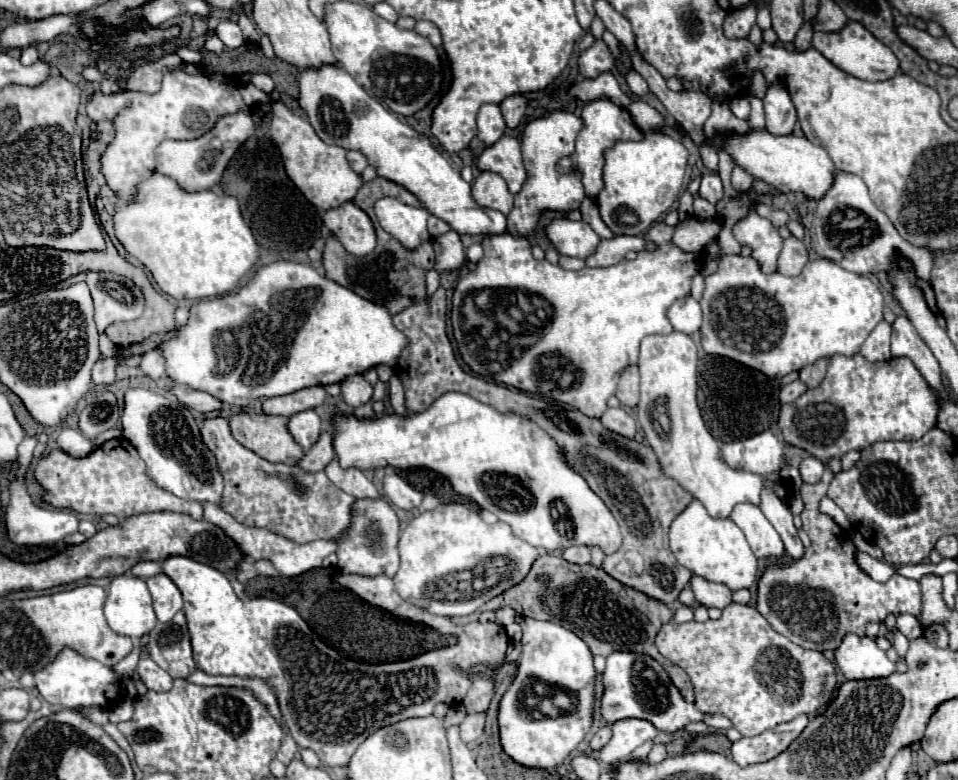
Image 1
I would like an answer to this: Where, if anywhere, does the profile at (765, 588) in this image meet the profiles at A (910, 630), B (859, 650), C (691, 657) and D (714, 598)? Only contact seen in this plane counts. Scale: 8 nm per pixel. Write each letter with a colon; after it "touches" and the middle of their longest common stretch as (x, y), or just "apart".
A: touches (907, 613)
B: touches (844, 635)
C: touches (784, 635)
D: apart

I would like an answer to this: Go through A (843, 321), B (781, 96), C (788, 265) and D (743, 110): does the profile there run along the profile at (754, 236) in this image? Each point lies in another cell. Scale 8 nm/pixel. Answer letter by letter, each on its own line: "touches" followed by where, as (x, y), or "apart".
A: touches (758, 265)
B: apart
C: touches (778, 255)
D: apart

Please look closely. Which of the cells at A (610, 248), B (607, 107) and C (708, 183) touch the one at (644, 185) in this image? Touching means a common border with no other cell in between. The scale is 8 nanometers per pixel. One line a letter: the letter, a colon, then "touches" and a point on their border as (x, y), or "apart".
A: touches (629, 234)
B: touches (603, 158)
C: apart

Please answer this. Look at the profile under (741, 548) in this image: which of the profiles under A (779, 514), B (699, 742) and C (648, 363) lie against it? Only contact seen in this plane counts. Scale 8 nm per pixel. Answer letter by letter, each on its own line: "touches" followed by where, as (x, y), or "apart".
A: apart
B: apart
C: touches (707, 510)

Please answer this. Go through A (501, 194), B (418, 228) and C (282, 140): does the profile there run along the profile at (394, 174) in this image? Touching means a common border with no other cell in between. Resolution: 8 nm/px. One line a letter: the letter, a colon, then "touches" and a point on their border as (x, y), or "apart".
A: touches (484, 205)
B: touches (427, 210)
C: touches (322, 139)

